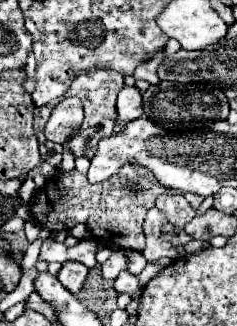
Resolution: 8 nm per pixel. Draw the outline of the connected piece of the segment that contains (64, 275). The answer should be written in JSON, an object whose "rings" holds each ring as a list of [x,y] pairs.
{"rings":[[[69,261],[69,263],[63,265],[63,269],[57,273],[57,277],[59,277],[61,285],[63,285],[69,293],[77,295],[77,293],[81,291],[81,287],[83,287],[85,279],[87,279],[87,271],[89,271],[89,269],[87,269],[85,265],[81,265],[81,263],[77,263],[77,261]]]}

